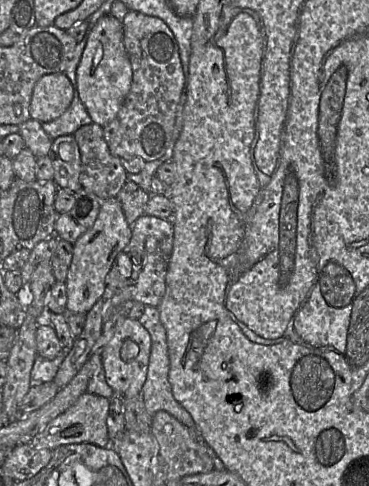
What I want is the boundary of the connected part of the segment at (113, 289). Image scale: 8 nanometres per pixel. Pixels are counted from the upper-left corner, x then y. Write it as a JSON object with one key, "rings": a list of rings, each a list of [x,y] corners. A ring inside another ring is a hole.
{"rings":[[[121,251],[118,253],[111,270],[105,278],[105,291],[103,295],[93,305],[90,311],[86,313],[82,333],[75,339],[72,348],[66,350],[65,359],[54,379],[59,389],[65,387],[95,353],[102,352],[102,348],[110,341],[114,333],[118,319],[120,317],[127,317],[128,311],[133,303],[135,303],[131,299],[131,296],[133,293],[133,285],[140,271],[141,267],[132,262],[130,252]]]}

